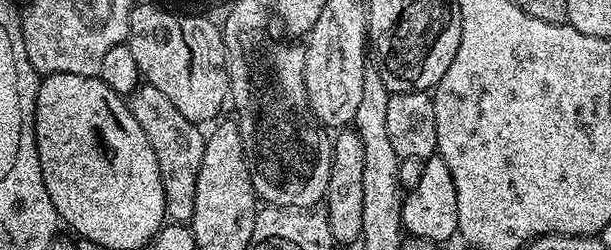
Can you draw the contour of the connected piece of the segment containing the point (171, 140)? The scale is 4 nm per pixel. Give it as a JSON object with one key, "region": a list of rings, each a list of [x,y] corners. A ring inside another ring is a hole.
{"region":[[[148,84],[138,85],[137,89],[127,98],[129,110],[139,120],[139,128],[147,136],[151,148],[155,152],[155,160],[159,164],[159,172],[163,180],[163,192],[165,193],[165,212],[168,221],[173,224],[189,224],[193,220],[193,193],[195,192],[195,180],[197,179],[197,169],[201,163],[201,146],[184,146],[183,143],[177,142],[176,134],[189,134],[195,130],[194,123],[189,122],[159,92],[159,88]]]}

